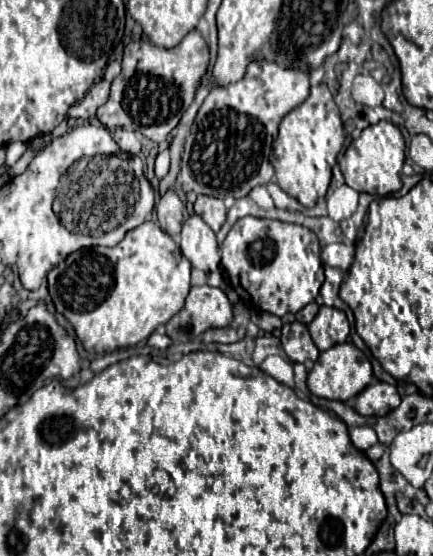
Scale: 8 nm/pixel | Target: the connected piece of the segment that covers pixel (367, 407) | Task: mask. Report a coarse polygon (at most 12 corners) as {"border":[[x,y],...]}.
{"border":[[372,382],[356,396],[356,412],[384,416],[398,408],[396,386]]}

